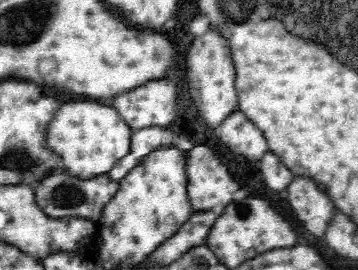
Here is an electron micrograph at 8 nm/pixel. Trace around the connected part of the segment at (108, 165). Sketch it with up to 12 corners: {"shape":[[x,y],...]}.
{"shape":[[72,102],[52,124],[68,174],[87,179],[130,154],[110,103]]}

